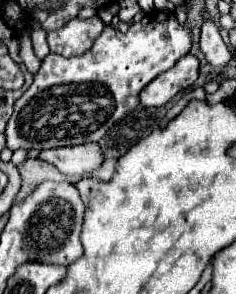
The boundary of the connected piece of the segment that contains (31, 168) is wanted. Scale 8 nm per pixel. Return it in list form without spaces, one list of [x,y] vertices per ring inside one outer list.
[[[28,158],[18,168],[20,168],[20,174],[22,174],[22,190],[18,192],[16,202],[22,200],[24,196],[28,196],[44,180],[66,180],[66,182],[78,180],[78,178],[70,178],[70,176],[62,174],[54,164],[44,162],[40,158]]]

